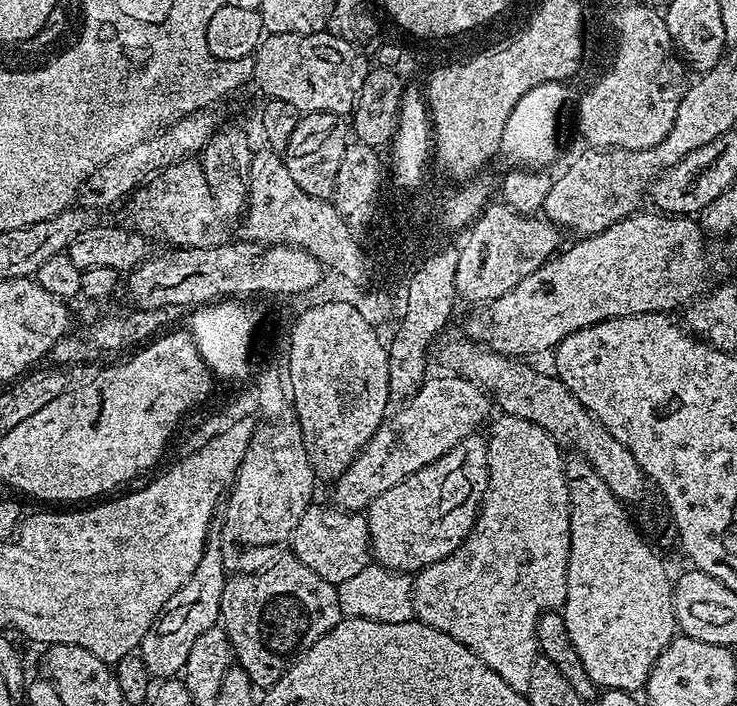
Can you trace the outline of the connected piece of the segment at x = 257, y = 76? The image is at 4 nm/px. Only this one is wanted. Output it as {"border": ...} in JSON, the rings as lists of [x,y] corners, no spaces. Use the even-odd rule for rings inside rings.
{"border":[[[327,30],[314,34],[273,32],[261,39],[254,55],[254,84],[265,92],[267,99],[290,102],[301,114],[351,113],[370,71],[370,64],[364,61],[365,53],[359,47],[332,36]]]}

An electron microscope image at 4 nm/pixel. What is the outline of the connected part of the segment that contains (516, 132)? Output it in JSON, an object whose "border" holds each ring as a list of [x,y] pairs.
{"border":[[[565,81],[542,83],[522,96],[511,111],[500,143],[501,155],[511,163],[511,167],[541,171],[550,167],[548,165],[557,158],[560,148],[558,134],[569,116],[571,119],[578,102],[578,92],[575,92],[572,86]]]}

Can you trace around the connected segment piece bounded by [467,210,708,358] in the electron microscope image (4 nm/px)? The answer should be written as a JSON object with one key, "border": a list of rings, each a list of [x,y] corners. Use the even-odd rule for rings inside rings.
{"border":[[[637,210],[597,236],[577,239],[573,248],[565,247],[534,274],[514,286],[502,298],[487,305],[488,312],[468,324],[471,339],[492,348],[509,358],[532,358],[539,352],[551,353],[570,334],[594,326],[615,316],[637,316],[647,312],[671,313],[672,308],[687,306],[705,291],[704,271],[708,260],[704,257],[706,232],[695,219],[687,216],[661,214],[659,211]]]}

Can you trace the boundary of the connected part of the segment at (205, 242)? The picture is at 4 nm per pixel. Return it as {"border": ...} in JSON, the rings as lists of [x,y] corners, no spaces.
{"border":[[[195,159],[173,164],[155,180],[137,188],[131,197],[131,204],[131,227],[144,237],[165,240],[173,249],[217,248],[225,243],[225,221],[214,206],[210,186],[206,186],[204,172]]]}

